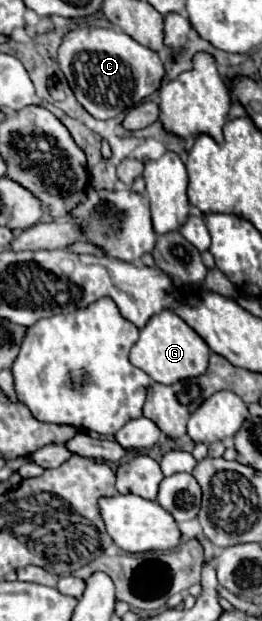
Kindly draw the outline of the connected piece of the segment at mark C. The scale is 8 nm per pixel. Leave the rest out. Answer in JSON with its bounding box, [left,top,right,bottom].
[57,28,165,120]

